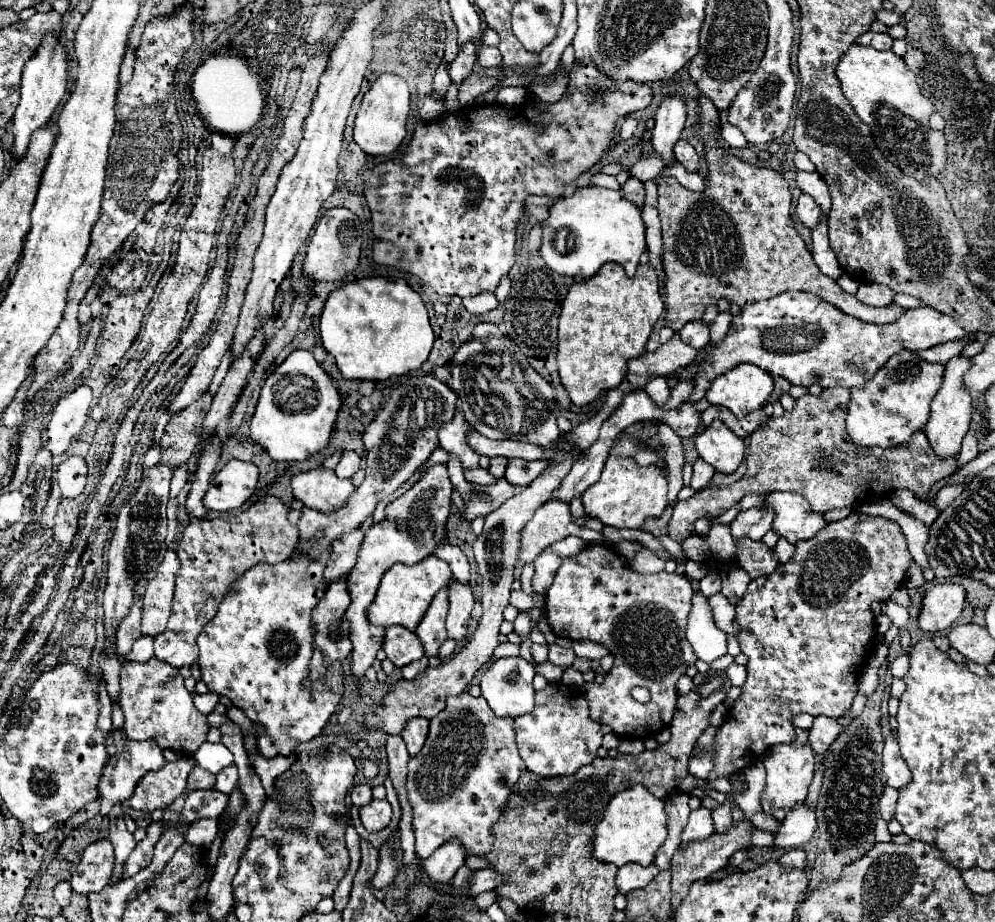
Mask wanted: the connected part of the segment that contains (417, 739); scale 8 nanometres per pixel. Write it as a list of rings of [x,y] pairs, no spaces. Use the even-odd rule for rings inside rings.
[[[417,717],[417,719],[411,719],[405,729],[401,731],[401,737],[409,749],[409,755],[417,755],[427,739],[427,731],[429,731],[429,721],[425,717]]]

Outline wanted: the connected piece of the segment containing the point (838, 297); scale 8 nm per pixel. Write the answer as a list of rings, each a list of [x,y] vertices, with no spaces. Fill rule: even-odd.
[[[701,95],[699,99],[701,125],[699,137],[707,145],[709,175],[703,193],[687,191],[677,179],[663,177],[659,181],[659,219],[663,235],[663,271],[665,271],[665,327],[681,331],[693,319],[699,319],[707,305],[721,297],[739,307],[771,299],[783,291],[807,291],[833,303],[839,311],[853,315],[865,323],[893,323],[905,309],[887,305],[883,309],[869,307],[847,295],[837,281],[819,271],[803,239],[793,229],[789,215],[791,193],[781,173],[773,169],[753,167],[737,157],[725,155],[717,145],[719,111]]]

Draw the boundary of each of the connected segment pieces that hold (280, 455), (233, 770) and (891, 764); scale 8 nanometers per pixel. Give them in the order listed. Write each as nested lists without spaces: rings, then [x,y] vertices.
[[[293,351],[265,381],[255,415],[249,423],[255,439],[273,461],[305,461],[329,445],[341,397],[331,377],[309,351]]]
[[[229,765],[225,767],[221,773],[217,773],[217,781],[215,781],[215,789],[229,795],[233,789],[237,787],[237,767]]]
[[[891,735],[885,741],[885,749],[883,749],[883,773],[887,777],[887,785],[893,789],[901,789],[909,783],[911,779],[911,771],[909,767],[903,763],[901,753],[899,753],[899,743],[897,739]]]

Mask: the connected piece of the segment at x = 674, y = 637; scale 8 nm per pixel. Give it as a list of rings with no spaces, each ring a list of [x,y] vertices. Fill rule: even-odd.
[[[587,545],[575,557],[563,559],[553,585],[545,595],[545,613],[555,635],[565,639],[589,639],[607,647],[613,653],[613,671],[607,673],[601,685],[585,683],[585,699],[589,701],[591,717],[603,725],[613,727],[613,731],[623,739],[645,739],[655,737],[659,731],[669,727],[671,717],[675,713],[677,703],[677,679],[687,671],[687,667],[695,665],[697,657],[693,647],[685,637],[685,623],[691,611],[693,589],[691,583],[677,573],[655,573],[655,575],[637,575],[627,567],[627,559],[615,551],[615,547],[605,545]],[[633,687],[645,687],[651,693],[649,703],[637,703],[631,697]]]

